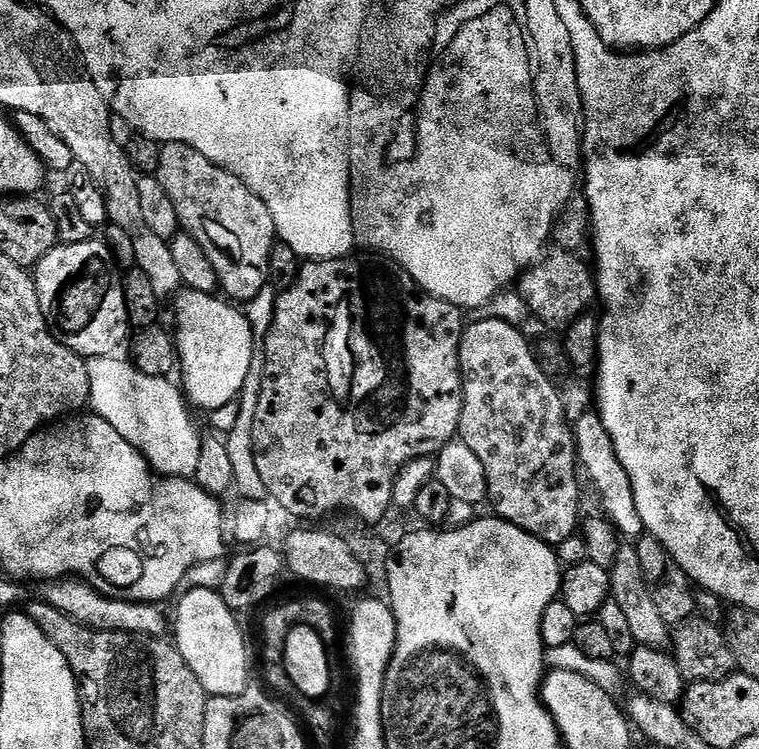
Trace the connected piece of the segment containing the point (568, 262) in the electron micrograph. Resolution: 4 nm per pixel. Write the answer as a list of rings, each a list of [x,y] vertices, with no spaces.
[[[563,250],[553,251],[540,263],[529,268],[518,281],[519,296],[525,300],[533,317],[538,318],[548,328],[553,328],[556,334],[563,333],[578,317],[585,315],[588,308],[598,300],[596,278],[591,267],[584,265],[585,261],[573,252]]]

